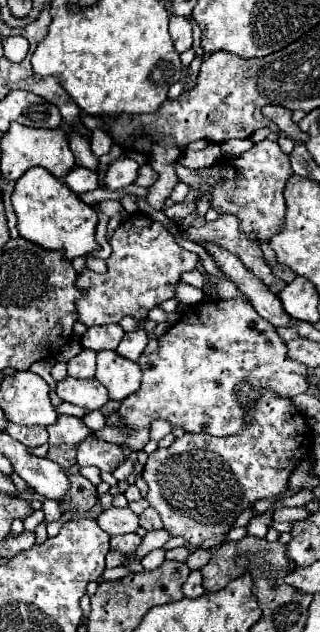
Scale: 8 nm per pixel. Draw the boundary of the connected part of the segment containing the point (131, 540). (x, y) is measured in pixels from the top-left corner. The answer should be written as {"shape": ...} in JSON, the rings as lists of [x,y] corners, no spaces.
{"shape":[[[122,534],[122,536],[112,536],[110,540],[110,550],[118,550],[124,554],[132,554],[138,544],[140,544],[140,536],[138,534]]]}

